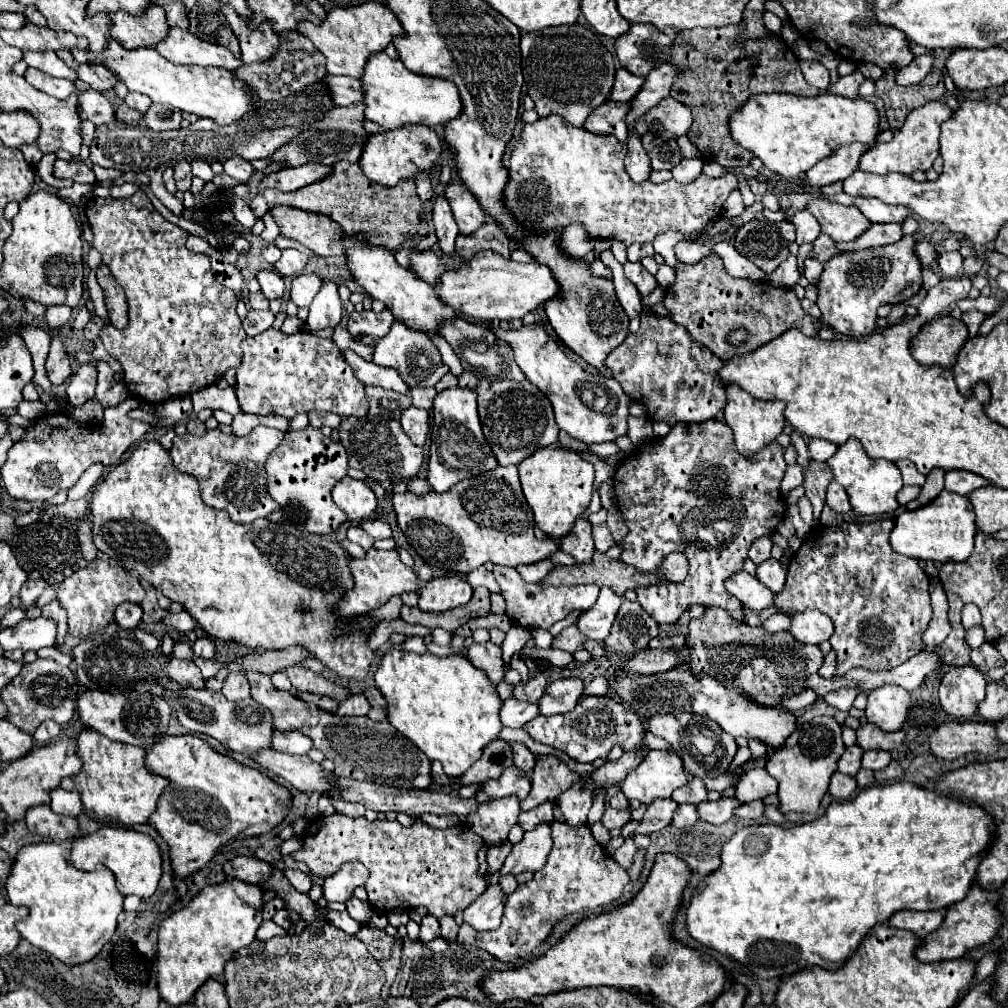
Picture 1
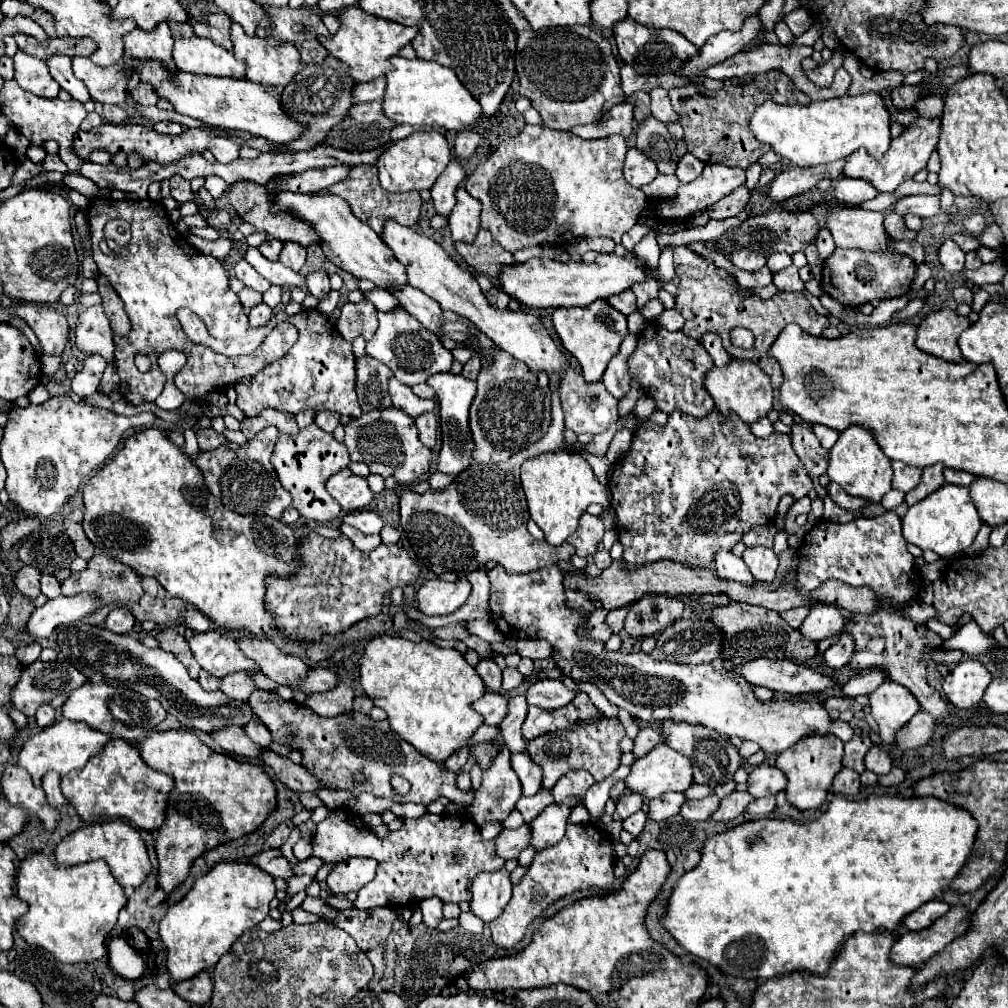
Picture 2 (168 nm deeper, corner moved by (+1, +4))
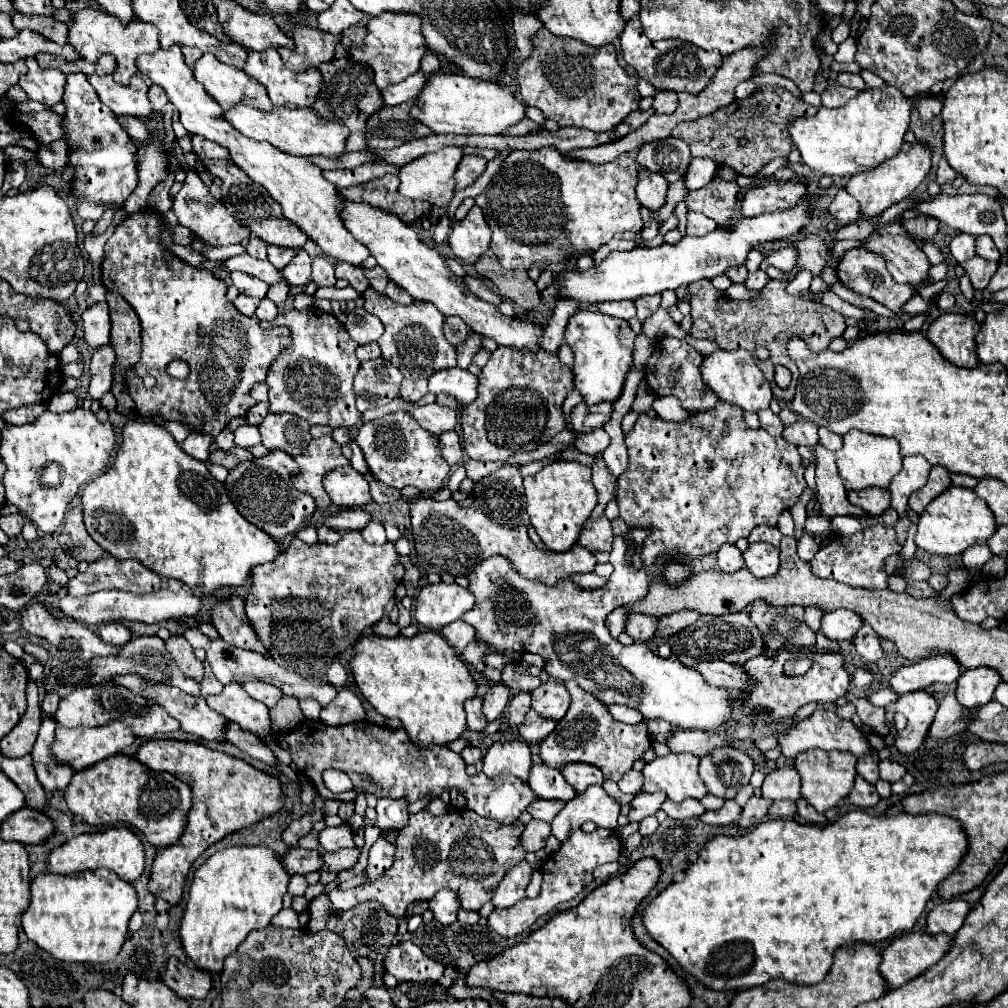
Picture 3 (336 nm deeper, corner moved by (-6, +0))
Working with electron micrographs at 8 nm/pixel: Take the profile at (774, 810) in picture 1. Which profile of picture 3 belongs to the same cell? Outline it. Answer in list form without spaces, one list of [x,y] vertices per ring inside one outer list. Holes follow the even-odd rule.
[[[799,798],[797,804],[799,804],[797,816],[799,816],[803,822],[807,822],[807,824],[827,824],[827,822],[829,822],[829,820],[825,818],[825,814],[815,812],[815,808],[813,808],[805,798]]]

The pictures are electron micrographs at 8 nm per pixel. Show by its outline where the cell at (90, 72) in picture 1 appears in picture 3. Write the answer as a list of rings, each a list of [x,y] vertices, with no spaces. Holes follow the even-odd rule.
[[[89,76],[89,84],[97,90],[103,104],[111,108],[117,116],[137,116],[137,118],[151,118],[155,114],[149,98],[147,98],[147,84],[135,76],[131,84],[123,88],[111,76]]]

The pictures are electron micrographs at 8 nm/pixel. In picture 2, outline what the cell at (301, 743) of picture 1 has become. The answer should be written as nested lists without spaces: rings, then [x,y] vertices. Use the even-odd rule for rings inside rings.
[[[254,716],[254,718],[250,720],[250,724],[246,726],[246,730],[248,730],[248,736],[250,736],[252,740],[256,740],[258,744],[262,744],[264,748],[270,748],[270,746],[274,744],[274,738],[272,738],[270,730],[260,722],[258,716]]]

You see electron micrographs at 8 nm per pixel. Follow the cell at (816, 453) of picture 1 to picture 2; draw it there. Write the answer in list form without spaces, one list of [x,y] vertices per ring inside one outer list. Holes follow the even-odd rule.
[[[816,424],[816,426],[812,428],[812,432],[816,434],[816,438],[820,440],[820,444],[822,444],[826,450],[830,450],[830,448],[836,444],[836,440],[838,440],[838,434],[836,434],[832,428],[824,428],[824,426],[820,426],[820,424]]]

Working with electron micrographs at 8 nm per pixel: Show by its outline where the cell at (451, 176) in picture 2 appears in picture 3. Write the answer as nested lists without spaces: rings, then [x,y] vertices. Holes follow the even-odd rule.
[[[465,154],[457,172],[455,172],[455,182],[457,182],[457,188],[465,188],[465,186],[471,186],[487,168],[487,160],[483,156],[477,156],[477,154]]]

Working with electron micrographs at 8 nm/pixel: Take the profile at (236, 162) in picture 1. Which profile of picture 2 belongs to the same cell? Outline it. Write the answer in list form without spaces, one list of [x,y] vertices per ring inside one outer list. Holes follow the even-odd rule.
[[[220,138],[220,140],[212,140],[212,148],[210,152],[214,154],[214,158],[222,164],[228,164],[228,162],[234,162],[240,158],[240,146],[232,140],[226,140],[226,138]]]

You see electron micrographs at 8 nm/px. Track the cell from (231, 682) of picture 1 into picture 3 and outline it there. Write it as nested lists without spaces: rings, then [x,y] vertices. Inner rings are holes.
[[[247,682],[247,684],[243,684],[243,690],[251,698],[263,702],[267,708],[273,708],[283,698],[283,692],[271,684],[267,684],[267,682]]]

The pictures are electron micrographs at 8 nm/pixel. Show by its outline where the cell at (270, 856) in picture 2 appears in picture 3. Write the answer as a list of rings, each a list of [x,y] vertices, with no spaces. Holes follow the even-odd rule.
[[[293,848],[283,856],[283,866],[289,874],[309,874],[315,870],[321,870],[323,860],[319,850],[303,850],[303,848]]]

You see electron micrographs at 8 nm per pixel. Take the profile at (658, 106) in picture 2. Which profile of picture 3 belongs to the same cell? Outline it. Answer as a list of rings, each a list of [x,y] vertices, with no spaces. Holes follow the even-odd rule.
[[[667,90],[667,92],[657,92],[657,94],[655,94],[655,100],[653,100],[653,110],[655,110],[657,114],[671,114],[671,112],[675,112],[677,104],[679,104],[677,92],[671,92],[671,90]]]

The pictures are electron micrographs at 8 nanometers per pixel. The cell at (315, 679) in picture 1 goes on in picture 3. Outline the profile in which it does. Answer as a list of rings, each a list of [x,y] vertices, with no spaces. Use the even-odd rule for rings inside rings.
[[[231,594],[227,602],[221,602],[211,610],[211,624],[217,628],[227,644],[251,648],[255,652],[263,652],[263,656],[269,658],[263,644],[259,644],[255,630],[251,628],[251,624],[247,624],[247,618],[243,616],[243,598],[239,594]]]

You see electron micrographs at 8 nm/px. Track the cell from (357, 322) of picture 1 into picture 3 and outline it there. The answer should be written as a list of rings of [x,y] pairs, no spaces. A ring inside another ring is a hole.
[[[355,308],[347,314],[347,322],[345,328],[349,332],[349,336],[357,342],[357,344],[369,344],[379,340],[379,336],[383,334],[383,324],[379,318],[371,316],[369,312],[365,312],[363,308]]]

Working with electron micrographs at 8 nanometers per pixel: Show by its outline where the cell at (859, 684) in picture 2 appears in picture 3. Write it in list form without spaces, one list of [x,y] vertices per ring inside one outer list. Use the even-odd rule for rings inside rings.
[[[951,654],[929,656],[893,672],[891,688],[899,694],[905,694],[905,692],[923,690],[935,682],[951,684],[961,676],[961,672],[963,672],[963,666]]]

